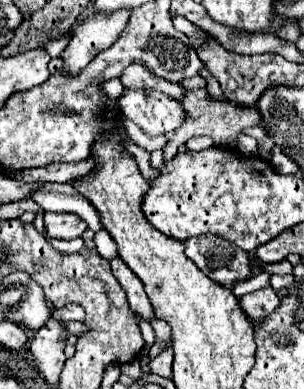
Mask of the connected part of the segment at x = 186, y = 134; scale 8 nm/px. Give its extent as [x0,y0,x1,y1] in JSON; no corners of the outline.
[164,90,262,160]

